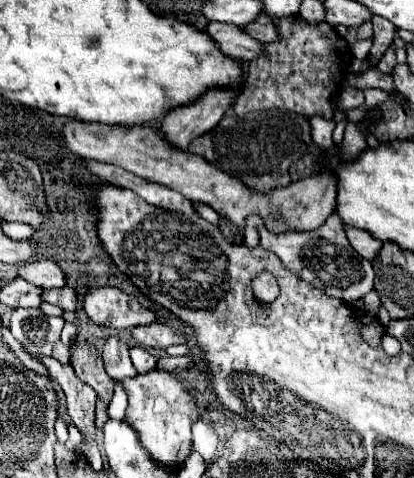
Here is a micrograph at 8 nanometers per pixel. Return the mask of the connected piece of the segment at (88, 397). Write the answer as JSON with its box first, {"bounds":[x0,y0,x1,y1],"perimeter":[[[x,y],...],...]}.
{"bounds":[35,355,97,435],"perimeter":[[[35,355],[51,373],[53,381],[61,387],[67,401],[67,413],[71,423],[83,433],[89,435],[95,431],[95,403],[97,395],[89,385],[85,385],[73,371],[71,365],[61,365],[57,359],[47,355]]]}

